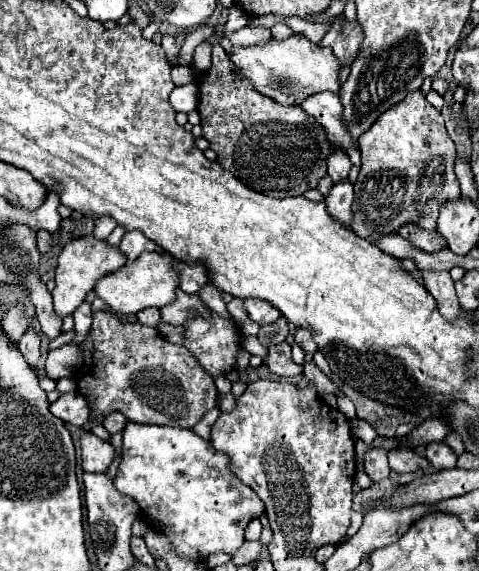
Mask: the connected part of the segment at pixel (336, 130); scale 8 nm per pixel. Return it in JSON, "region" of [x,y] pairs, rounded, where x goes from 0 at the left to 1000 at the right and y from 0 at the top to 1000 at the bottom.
{"region":[[[668,161],[639,172],[626,186],[635,196],[643,196],[643,203],[660,207],[676,221],[689,249],[701,259],[718,263],[739,291],[752,291],[752,263],[743,259],[739,245],[731,242],[731,231],[722,228],[710,168],[697,161]]]}

